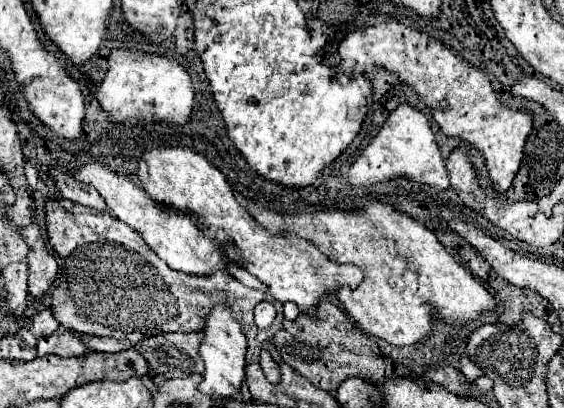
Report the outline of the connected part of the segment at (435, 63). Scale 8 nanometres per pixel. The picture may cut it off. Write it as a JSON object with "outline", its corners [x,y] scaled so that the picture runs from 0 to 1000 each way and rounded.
{"outline":[[[695,47],[617,81],[590,145],[606,169],[624,169],[629,186],[647,189],[649,172],[660,162],[684,164],[702,179],[709,199],[727,208],[752,243],[791,331],[816,336],[855,370],[879,468],[897,468],[908,453],[929,380],[933,336],[943,316],[943,282],[887,252],[865,184],[816,140],[801,115]]]}

